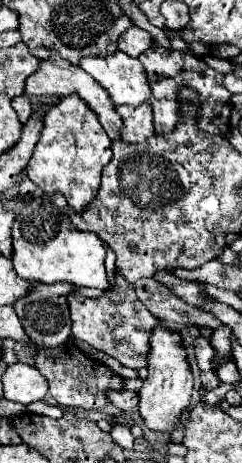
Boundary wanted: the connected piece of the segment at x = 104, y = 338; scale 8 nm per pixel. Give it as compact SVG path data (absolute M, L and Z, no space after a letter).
M121 275L115 279L115 287L111 293L89 299L81 293L69 295L69 309L71 309L71 321L73 321L73 337L89 343L97 351L103 351L117 359L121 365L131 369L143 369L147 367L147 355L151 349L151 333L159 325L157 317L153 317L145 305L135 295L135 289L131 283L127 283Z

